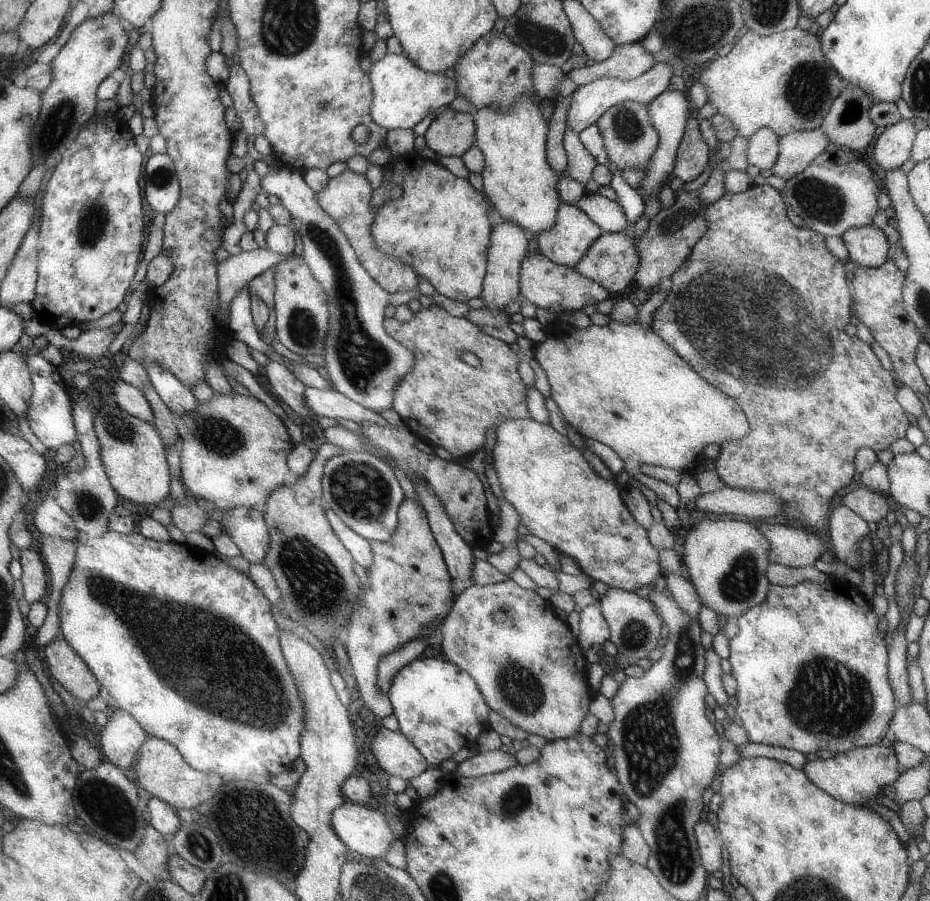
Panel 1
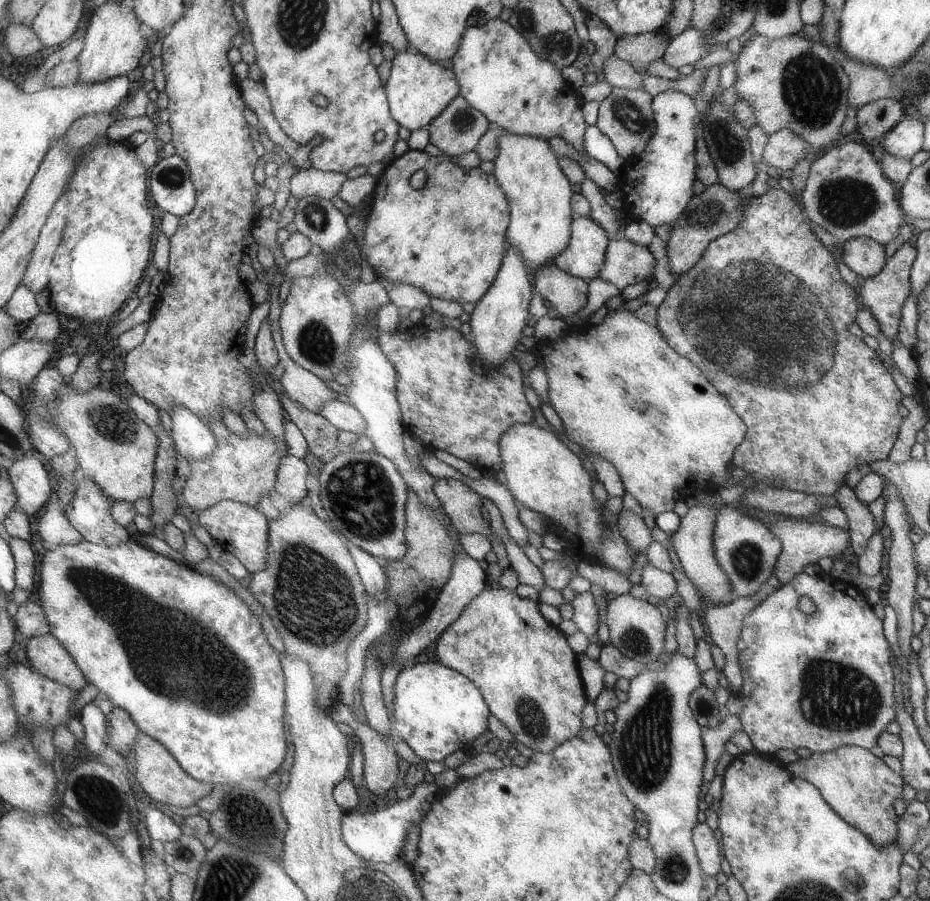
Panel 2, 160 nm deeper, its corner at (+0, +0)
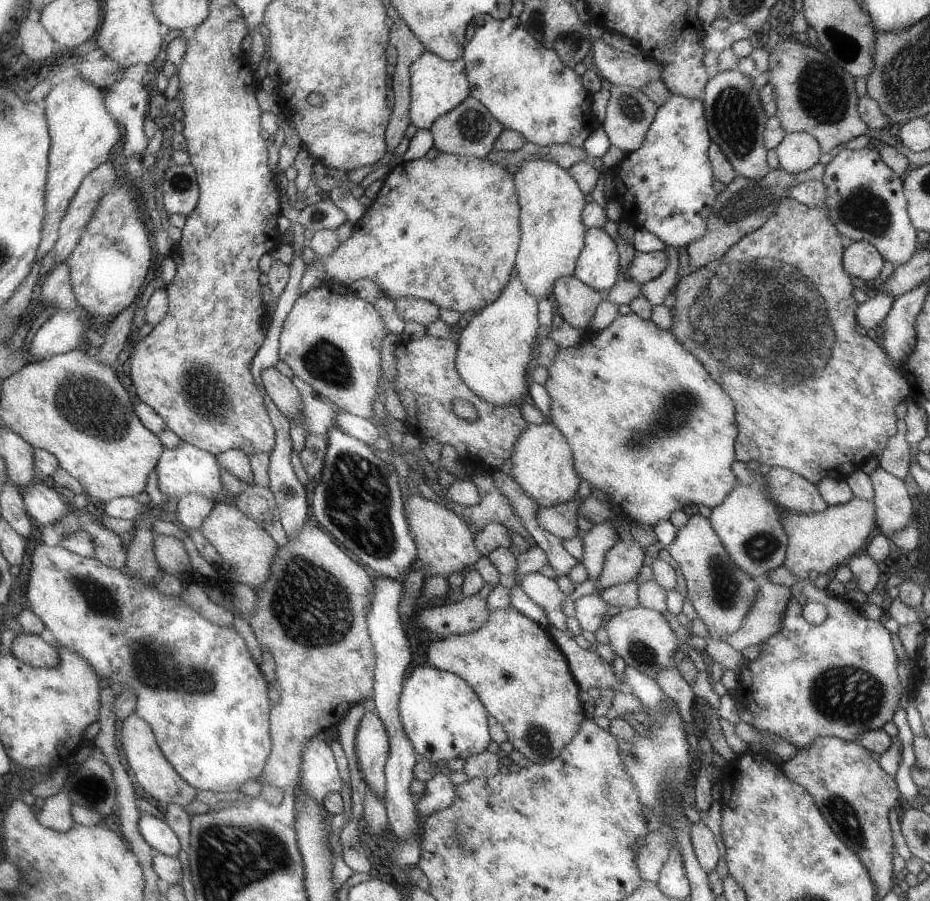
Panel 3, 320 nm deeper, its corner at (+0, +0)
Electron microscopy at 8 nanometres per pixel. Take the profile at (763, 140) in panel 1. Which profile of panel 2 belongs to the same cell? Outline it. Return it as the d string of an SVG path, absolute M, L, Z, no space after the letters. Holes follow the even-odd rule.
M777 130L766 137L767 141L761 150L760 160L781 171L790 170L791 166L799 162L809 150L809 144L789 130Z

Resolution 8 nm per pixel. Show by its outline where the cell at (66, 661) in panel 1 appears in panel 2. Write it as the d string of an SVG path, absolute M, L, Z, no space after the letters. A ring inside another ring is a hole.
M53 634L32 637L27 642L26 654L29 662L41 674L77 692L89 683L73 655Z

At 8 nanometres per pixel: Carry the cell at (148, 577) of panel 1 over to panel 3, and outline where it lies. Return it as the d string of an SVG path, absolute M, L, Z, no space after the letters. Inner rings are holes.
M41 543L35 546L31 556L30 577L28 580L26 596L31 608L46 624L46 628L55 636L59 646L73 649L83 658L86 658L100 674L102 680L118 682L123 689L133 689L137 693L138 705L136 712L153 727L158 738L161 750L166 754L169 762L183 777L185 782L199 790L212 790L215 792L239 791L242 784L248 780L259 780L265 764L270 758L274 748L271 734L271 715L274 708L269 700L269 684L261 674L257 662L251 658L245 640L239 632L231 628L221 628L205 620L199 612L191 610L179 598L165 598L161 592L155 590L155 583L144 583L127 574L126 568L111 567L101 559L78 555L59 545L48 546Z

